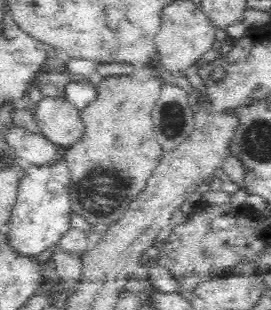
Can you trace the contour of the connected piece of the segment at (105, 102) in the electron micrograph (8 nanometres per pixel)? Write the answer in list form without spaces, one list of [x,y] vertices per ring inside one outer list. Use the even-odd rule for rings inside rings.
[[[139,66],[128,76],[106,77],[98,86],[98,98],[81,111],[81,119],[85,124],[82,140],[63,150],[61,155],[70,169],[69,193],[72,212],[80,214],[88,224],[102,230],[114,224],[128,210],[130,203],[147,190],[151,176],[159,167],[165,151],[157,142],[151,117],[162,86],[152,67]]]

